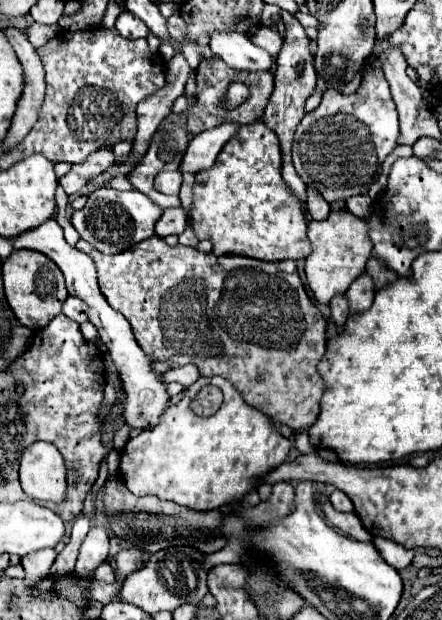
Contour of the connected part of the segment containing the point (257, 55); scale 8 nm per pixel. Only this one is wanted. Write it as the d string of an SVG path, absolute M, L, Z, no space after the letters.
M214 33L210 49L222 57L236 71L266 71L272 69L272 55L254 45L248 35L242 33Z

